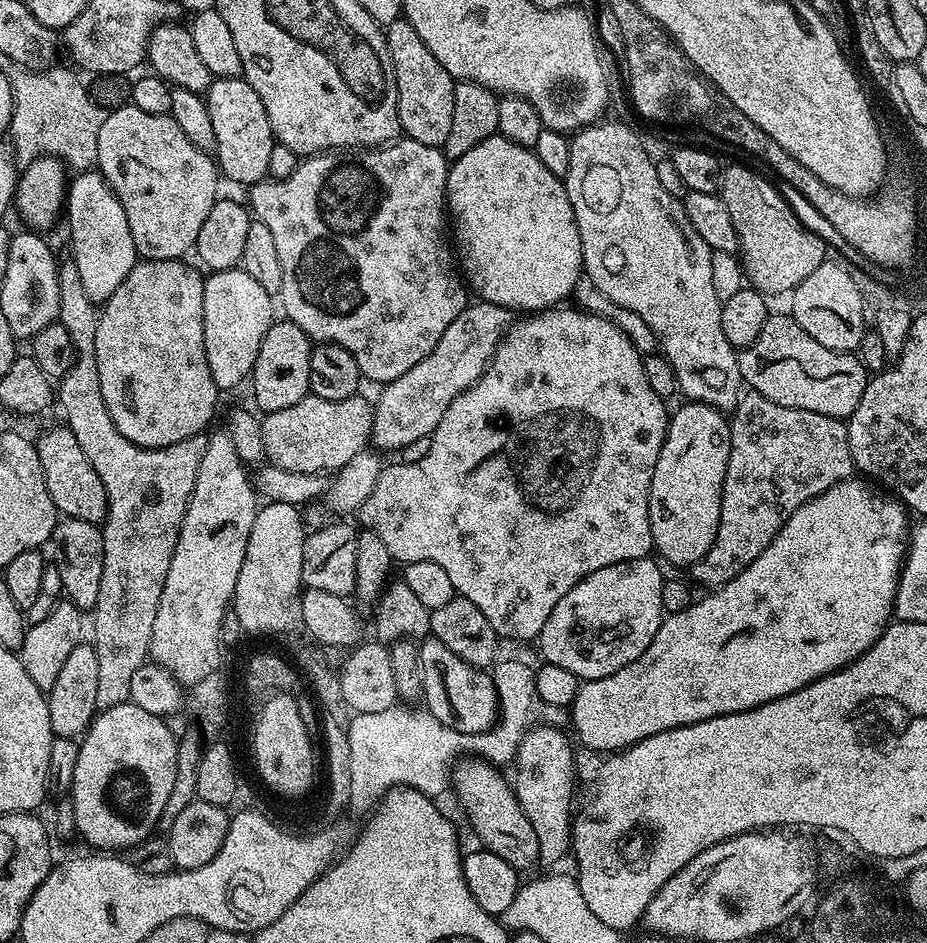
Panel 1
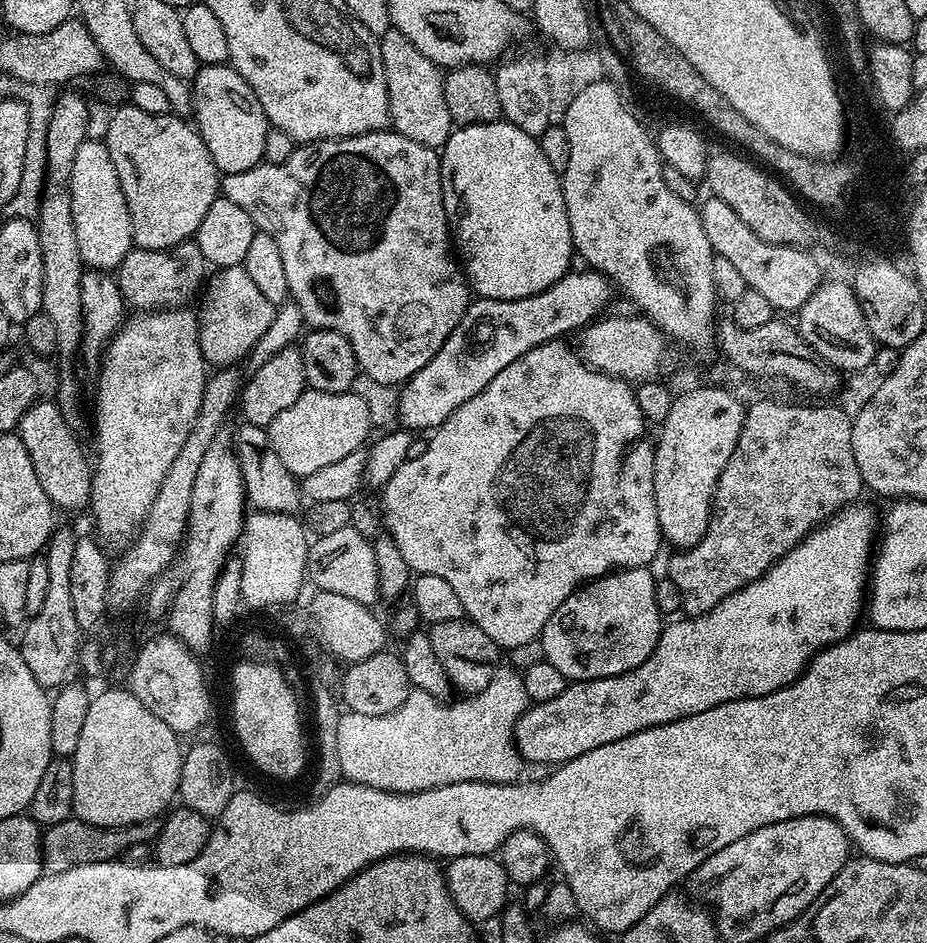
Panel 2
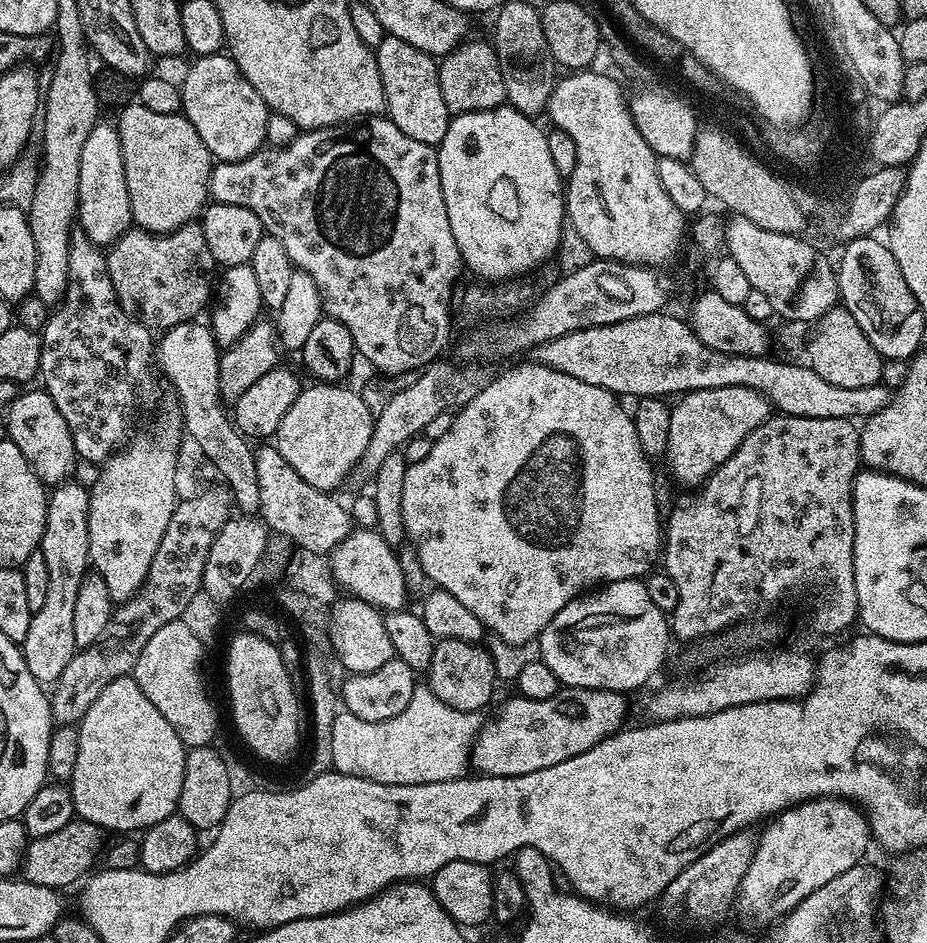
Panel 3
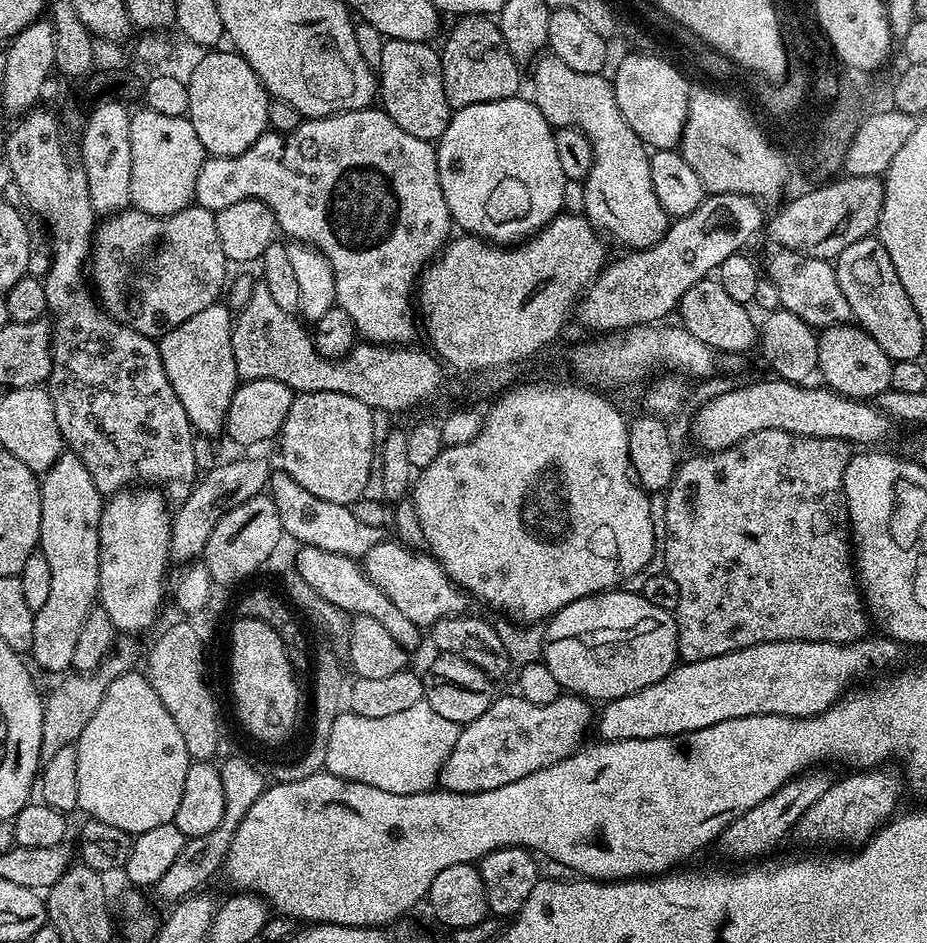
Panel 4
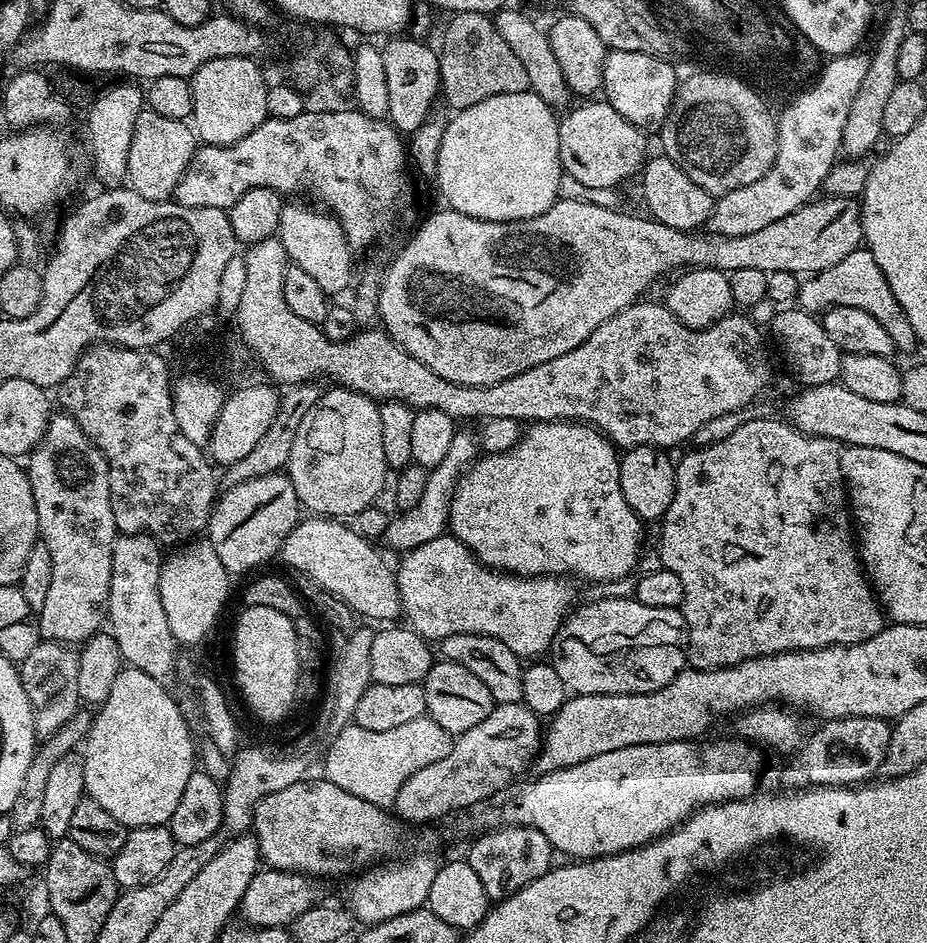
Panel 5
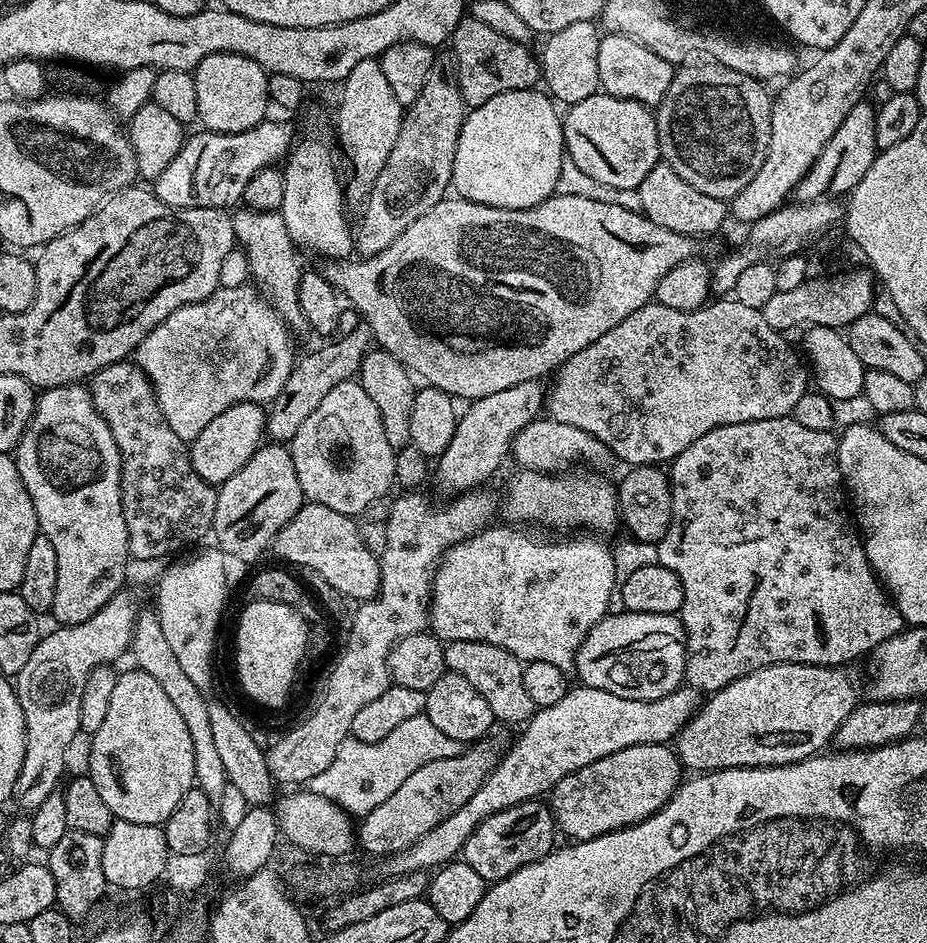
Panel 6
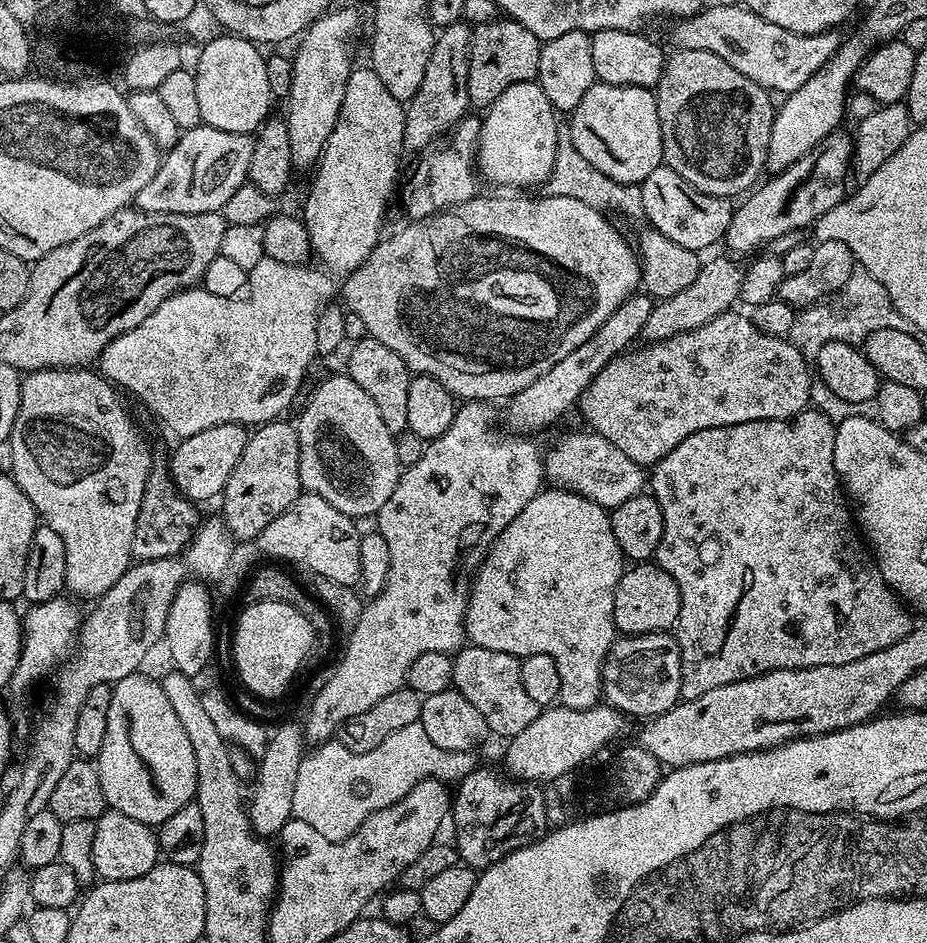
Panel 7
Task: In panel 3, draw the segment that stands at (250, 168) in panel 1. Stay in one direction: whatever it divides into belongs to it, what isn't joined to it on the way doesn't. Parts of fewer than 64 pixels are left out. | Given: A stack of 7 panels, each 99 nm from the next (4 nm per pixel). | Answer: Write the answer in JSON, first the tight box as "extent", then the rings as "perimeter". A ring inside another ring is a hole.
{"extent":[180,54,269,161],"perimeter":[[[227,54],[201,56],[191,61],[180,84],[182,114],[198,130],[217,161],[241,160],[265,147],[266,118],[269,107],[258,90],[246,82],[238,66]]]}

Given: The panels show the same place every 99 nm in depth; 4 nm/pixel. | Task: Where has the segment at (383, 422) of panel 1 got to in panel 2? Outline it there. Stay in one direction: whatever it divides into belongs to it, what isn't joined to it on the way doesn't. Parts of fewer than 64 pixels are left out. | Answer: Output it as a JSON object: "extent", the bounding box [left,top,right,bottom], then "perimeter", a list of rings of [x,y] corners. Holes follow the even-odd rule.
{"extent":[396,270,614,430],"perimeter":[[[569,270],[558,282],[554,282],[554,286],[526,298],[517,300],[473,299],[468,309],[462,314],[458,326],[454,326],[446,342],[442,342],[438,354],[434,354],[434,358],[430,358],[430,362],[426,362],[422,370],[418,370],[411,378],[405,380],[399,389],[399,392],[401,391],[400,401],[396,404],[396,412],[400,415],[401,422],[404,423],[401,425],[408,430],[439,428],[447,422],[450,414],[454,414],[454,410],[458,410],[458,406],[470,402],[474,394],[486,390],[486,386],[490,386],[490,382],[494,382],[494,378],[498,378],[498,374],[502,374],[502,370],[506,370],[510,362],[522,358],[522,354],[534,350],[534,346],[542,346],[551,340],[567,337],[567,332],[579,333],[581,329],[597,319],[605,311],[603,308],[611,302],[614,285],[598,271],[576,271]]]}

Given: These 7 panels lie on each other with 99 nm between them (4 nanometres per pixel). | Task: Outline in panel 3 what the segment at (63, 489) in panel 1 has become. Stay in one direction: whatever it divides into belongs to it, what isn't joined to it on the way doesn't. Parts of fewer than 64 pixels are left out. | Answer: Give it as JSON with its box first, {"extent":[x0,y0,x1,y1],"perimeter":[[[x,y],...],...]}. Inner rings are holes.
{"extent":[6,390,78,486],"perimeter":[[[43,390],[37,392],[21,391],[8,408],[8,418],[6,421],[7,439],[22,450],[22,458],[30,462],[34,474],[46,486],[55,486],[65,483],[68,476],[78,465],[78,457],[74,450],[74,440],[70,438],[70,428],[66,426],[66,418],[58,414],[58,406],[54,406],[54,398]]]}

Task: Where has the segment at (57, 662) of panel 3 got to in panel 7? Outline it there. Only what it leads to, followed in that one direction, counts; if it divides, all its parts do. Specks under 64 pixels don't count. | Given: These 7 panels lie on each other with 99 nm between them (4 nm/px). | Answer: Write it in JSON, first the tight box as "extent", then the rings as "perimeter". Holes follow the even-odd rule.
{"extent":[10,368,154,598],"perimeter":[[[43,368],[37,372],[27,373],[20,382],[18,418],[14,418],[14,430],[10,437],[10,445],[12,444],[10,475],[22,490],[22,494],[26,494],[26,498],[30,498],[37,517],[62,538],[62,543],[66,546],[66,582],[64,586],[76,598],[104,596],[106,590],[110,590],[110,586],[114,586],[114,582],[118,582],[118,578],[122,578],[122,574],[126,574],[129,564],[134,560],[132,543],[138,522],[138,510],[142,506],[146,482],[148,475],[154,471],[154,464],[152,464],[152,452],[148,449],[148,444],[144,441],[139,426],[132,421],[131,414],[124,409],[123,399],[125,400],[125,397],[118,391],[117,385],[113,384],[111,380],[105,380],[99,371],[88,368]]]}

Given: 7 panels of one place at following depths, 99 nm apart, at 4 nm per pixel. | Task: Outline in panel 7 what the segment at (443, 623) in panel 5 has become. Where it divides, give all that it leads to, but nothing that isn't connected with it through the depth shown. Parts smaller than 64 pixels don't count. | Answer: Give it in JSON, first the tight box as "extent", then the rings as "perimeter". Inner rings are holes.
{"extent":[464,486,626,710],"perimeter":[[[552,486],[547,490],[541,490],[534,498],[530,498],[530,502],[526,502],[522,514],[518,514],[518,518],[514,518],[514,522],[510,522],[510,526],[506,526],[506,530],[502,530],[502,534],[489,548],[484,563],[476,569],[476,575],[471,581],[468,593],[468,609],[464,615],[465,637],[472,644],[482,646],[486,650],[499,650],[502,654],[510,654],[517,658],[523,658],[530,654],[550,654],[550,658],[554,658],[554,662],[558,662],[558,674],[562,674],[559,703],[570,710],[593,708],[595,704],[601,703],[604,695],[604,679],[602,678],[604,660],[608,657],[612,644],[618,639],[614,622],[614,590],[625,571],[626,557],[614,538],[612,517],[605,508],[576,492],[569,492],[566,488]]]}

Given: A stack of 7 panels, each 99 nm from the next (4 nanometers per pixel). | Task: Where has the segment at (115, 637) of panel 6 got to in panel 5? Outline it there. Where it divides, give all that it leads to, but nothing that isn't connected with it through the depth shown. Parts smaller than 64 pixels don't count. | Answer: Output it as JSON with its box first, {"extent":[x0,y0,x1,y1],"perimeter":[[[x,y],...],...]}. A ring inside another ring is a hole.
{"extent":[19,639,82,738],"perimeter":[[[41,639],[30,658],[19,661],[22,686],[30,698],[37,737],[47,738],[75,716],[82,701],[78,694],[78,652],[75,647]]]}

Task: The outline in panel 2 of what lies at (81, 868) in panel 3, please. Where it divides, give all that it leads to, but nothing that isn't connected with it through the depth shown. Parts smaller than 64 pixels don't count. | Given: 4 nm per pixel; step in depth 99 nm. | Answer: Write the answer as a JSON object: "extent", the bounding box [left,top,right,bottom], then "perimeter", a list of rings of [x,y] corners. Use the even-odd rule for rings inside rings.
{"extent":[40,818,163,872],"perimeter":[[[69,818],[57,824],[49,824],[43,829],[40,842],[44,872],[74,870],[74,866],[86,866],[90,862],[119,860],[130,850],[130,846],[151,845],[158,838],[158,834],[162,834],[163,825],[163,819],[160,818],[117,828],[94,826],[79,818]]]}

